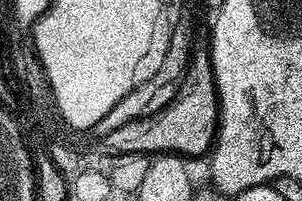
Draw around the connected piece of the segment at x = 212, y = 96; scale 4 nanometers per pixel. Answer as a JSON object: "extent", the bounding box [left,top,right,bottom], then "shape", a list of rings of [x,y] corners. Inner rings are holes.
{"extent":[101,33,220,156],"shape":[[[195,33],[186,72],[182,75],[182,81],[178,83],[173,97],[161,110],[156,110],[140,120],[132,120],[116,128],[116,132],[101,138],[101,149],[113,155],[128,152],[140,152],[151,156],[160,154],[191,156],[190,154],[202,153],[205,155],[216,141],[220,109],[218,85],[214,82],[214,61],[210,58],[211,41],[209,33]]]}

